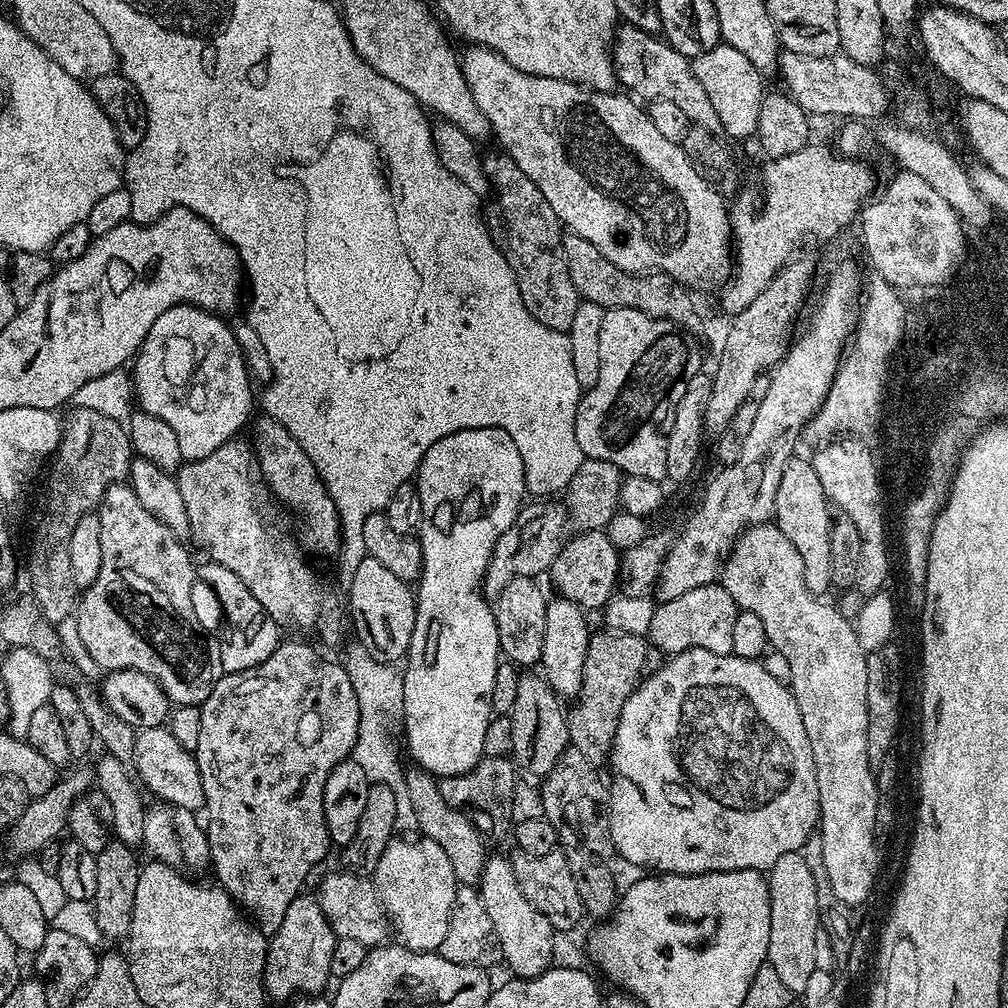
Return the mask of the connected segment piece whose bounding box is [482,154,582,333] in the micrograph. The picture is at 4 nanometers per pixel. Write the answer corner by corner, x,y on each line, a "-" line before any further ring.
506,154
500,156
483,157
482,163
484,173
488,175
491,191
496,191
496,201
492,204
492,209
487,209
486,223
488,232
492,235
492,240
498,246
498,250
510,262
510,270
514,270
514,278
518,282
518,290
522,294
522,302
526,302
526,310
542,322
550,330
558,330
567,333
570,326
574,326
574,314
578,314
578,306
582,302
574,282
570,282
570,270
564,257
564,237
560,220
550,210
550,202
542,198
542,190
518,170
518,166

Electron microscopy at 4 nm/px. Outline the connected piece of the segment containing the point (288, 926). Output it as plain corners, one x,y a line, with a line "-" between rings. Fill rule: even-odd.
301,894
290,902
282,926
268,941
268,957
264,967
264,991
281,1002
287,1002
301,994
320,994
332,976
330,957
337,942
335,930
322,914
322,906
315,895

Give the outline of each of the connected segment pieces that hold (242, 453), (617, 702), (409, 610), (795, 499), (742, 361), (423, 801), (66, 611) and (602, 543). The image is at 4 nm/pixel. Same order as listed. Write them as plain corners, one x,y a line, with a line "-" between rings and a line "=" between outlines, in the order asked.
244,438
227,440
222,446
218,446
218,450
214,450
214,454
181,464
175,477
178,491
182,494
182,503
186,506
188,536
208,555
205,557
211,563
226,566
226,570
234,570
234,574
242,578
246,590
250,590
250,594
254,594
254,598
262,602
266,614
270,614
276,624
285,629
297,628
300,632
316,632
317,638
326,647
339,649
346,640
345,605
337,589
332,586
327,588
316,577
315,570
304,561
306,556
294,535
294,528
292,532
293,517
279,503
274,502
264,477
260,475
260,467
256,464
256,454
251,443
=
603,630
591,637
588,642
584,684
580,688
578,702
567,713
568,727
574,747
586,754
593,762
607,757
612,750
612,743
618,730
618,718
622,706
649,671
648,652
650,645
644,636
631,636
611,630
=
367,556
354,574
354,582
346,595
346,608
350,613
350,624
356,627
357,639
366,646
366,650
375,660
385,663
397,663
407,655
410,638
414,634
416,621
416,598
409,581
396,577
391,570
386,570
382,562
=
793,458
786,466
778,485
776,512
774,523
781,528
794,542
794,550
802,554
802,566
806,570
806,586
810,586
813,594
825,595
827,588
833,587
830,574
830,530
833,513
830,509
828,495
822,490
822,482
818,482
818,474
807,459
=
793,258
784,268
746,306
746,310
735,313
731,317
732,325
724,336
724,349
720,352
720,365
712,376
712,393
706,402
704,426
709,433
721,434
727,431
729,424
738,414
739,407
750,400
760,375
775,368
788,353
794,340
792,327
796,324
796,315
800,312
800,303
804,300
804,291
816,272
816,264
812,260
=
412,766
412,769
409,767
405,771
405,782
410,792
410,801
413,802
414,814
418,818
419,831
427,839
438,842
442,850
446,850
446,858
450,858
450,866
460,884
479,885
484,864
489,858
489,853
484,852
485,837
480,835
480,831
462,813
454,810
454,806
446,803
437,777
432,773
419,766
=
73,407
68,420
63,421
60,444
51,461
48,493
44,496
45,516
36,524
32,549
28,552
30,595
41,614
52,625
58,625
74,612
74,589
70,574
70,534
82,515
99,509
104,492
117,482
127,481
134,459
132,444
121,421
106,418
96,410
=
607,531
580,532
573,535
565,543
558,558
554,558
550,569
552,584
560,591
557,593
563,599
574,602
585,610
603,609
617,595
618,585
621,583
621,555
620,549
614,546
614,542
610,542

